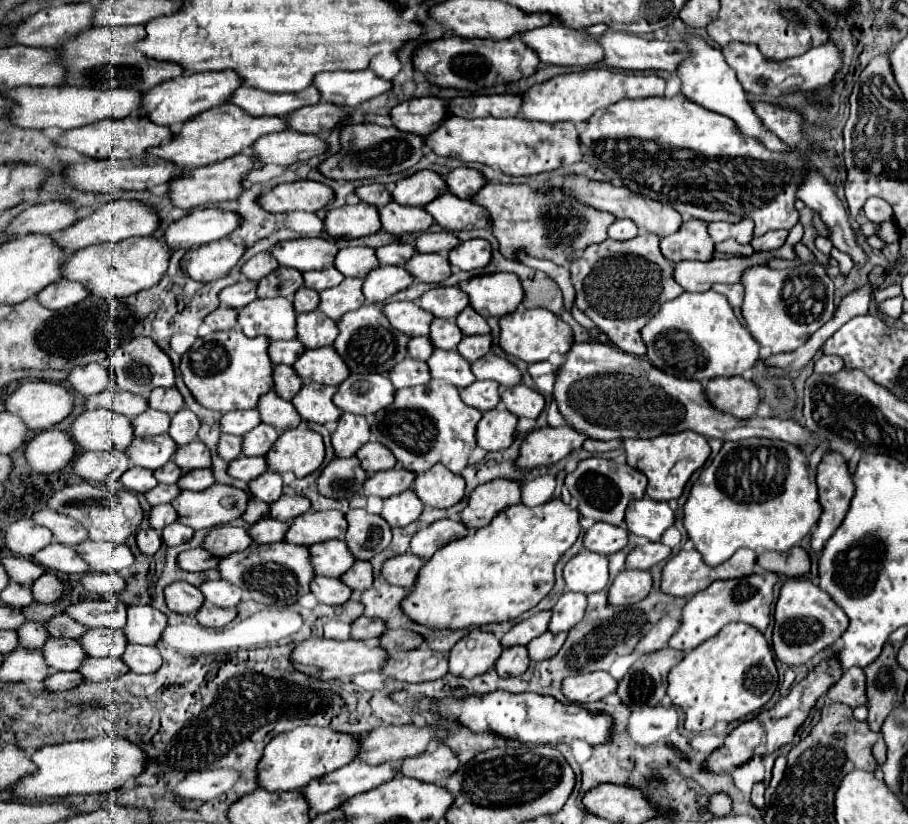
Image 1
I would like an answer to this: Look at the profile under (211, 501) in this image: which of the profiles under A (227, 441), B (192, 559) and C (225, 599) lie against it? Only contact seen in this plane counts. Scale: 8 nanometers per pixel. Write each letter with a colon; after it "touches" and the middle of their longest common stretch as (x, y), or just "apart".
A: apart
B: apart
C: apart

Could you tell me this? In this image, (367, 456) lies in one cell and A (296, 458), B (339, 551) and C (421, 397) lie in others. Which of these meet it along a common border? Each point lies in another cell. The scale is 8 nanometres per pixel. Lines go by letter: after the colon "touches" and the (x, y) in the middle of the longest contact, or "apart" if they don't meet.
A: apart
B: apart
C: touches (387, 448)

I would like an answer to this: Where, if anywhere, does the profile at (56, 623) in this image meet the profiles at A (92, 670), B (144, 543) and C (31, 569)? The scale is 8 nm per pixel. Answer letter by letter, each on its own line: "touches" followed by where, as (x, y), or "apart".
A: apart
B: apart
C: apart

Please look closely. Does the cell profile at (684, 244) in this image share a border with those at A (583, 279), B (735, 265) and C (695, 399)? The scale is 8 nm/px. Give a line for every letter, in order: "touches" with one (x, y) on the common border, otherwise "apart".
A: touches (664, 254)
B: touches (696, 259)
C: apart

